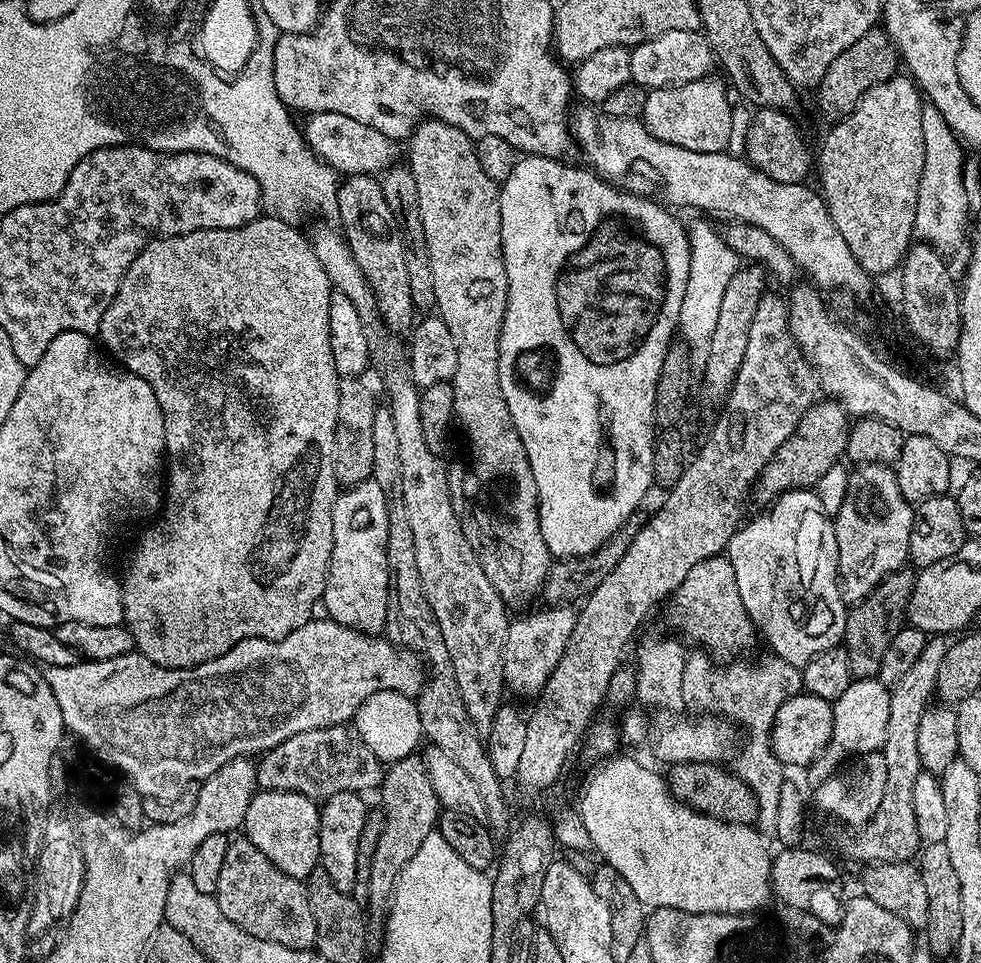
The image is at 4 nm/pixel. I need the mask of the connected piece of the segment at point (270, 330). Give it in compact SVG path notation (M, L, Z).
M261 214L246 226L237 228L203 228L187 232L181 236L161 236L149 239L148 244L130 262L106 314L102 314L98 340L106 349L107 355L113 361L119 362L127 371L132 372L138 378L142 378L154 390L154 398L158 398L158 406L162 406L164 415L164 447L166 449L166 495L162 500L162 513L160 524L153 528L148 528L144 532L144 537L136 544L136 549L132 552L132 561L128 564L124 576L122 572L122 602L124 603L124 624L130 630L130 634L136 643L135 651L140 655L150 658L163 668L193 668L199 664L204 664L207 660L218 658L226 654L238 642L249 640L250 638L262 638L263 640L281 640L286 638L294 630L298 630L307 622L313 619L312 612L321 603L328 577L328 567L330 566L330 554L332 553L332 543L334 542L334 522L332 521L332 511L334 502L338 495L338 481L334 474L334 434L336 433L336 419L338 418L338 390L342 377L336 373L334 366L334 354L330 354L330 298L333 294L333 286L326 270L322 270L322 262L318 262L318 254L314 254L312 241L307 235L304 236L295 228L295 223L280 219L279 216L271 214Z

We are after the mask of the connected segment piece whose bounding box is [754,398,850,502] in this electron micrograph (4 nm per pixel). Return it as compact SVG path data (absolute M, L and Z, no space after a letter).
M831 398L817 399L798 422L796 433L778 446L774 458L770 458L762 474L756 478L754 496L772 502L784 492L815 489L822 474L826 474L830 466L841 463L847 453L849 427L849 414L839 402Z

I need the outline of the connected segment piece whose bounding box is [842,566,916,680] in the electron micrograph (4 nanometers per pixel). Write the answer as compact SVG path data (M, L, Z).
M911 567L899 568L890 573L865 600L847 609L842 620L842 647L850 658L850 670L855 679L879 677L882 657L890 647L890 641L894 639L894 634L898 634L900 628L905 627L908 599L914 590L915 581L916 572Z

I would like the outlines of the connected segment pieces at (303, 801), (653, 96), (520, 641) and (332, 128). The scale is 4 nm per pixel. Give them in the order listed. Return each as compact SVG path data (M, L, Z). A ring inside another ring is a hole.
M257 791L256 795L252 797L250 806L246 806L246 818L242 825L242 832L250 842L254 842L254 846L258 846L258 850L262 850L262 854L266 854L266 858L271 864L278 866L278 870L282 870L282 874L290 874L290 878L305 881L319 865L320 808L317 801L306 798L302 794Z
M712 79L673 84L671 88L651 89L642 117L648 133L668 144L683 144L686 150L725 151L730 142L731 110L734 104L732 100L728 101L729 89L725 81Z
M552 606L545 612L532 612L529 616L520 616L508 625L508 633L504 639L504 682L509 693L517 692L520 696L539 697L546 682L554 674L562 654L566 650L566 642L570 634L574 634L574 622L577 609L572 606Z
M313 112L305 120L308 121L302 124L304 141L323 163L331 165L337 173L362 176L383 174L397 163L397 141L374 130L374 126L366 126L366 122L354 122L354 118L346 118L346 114L333 112Z

